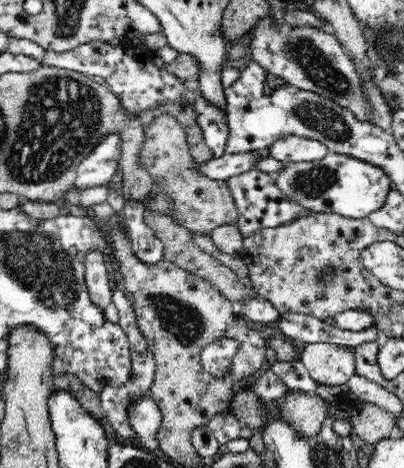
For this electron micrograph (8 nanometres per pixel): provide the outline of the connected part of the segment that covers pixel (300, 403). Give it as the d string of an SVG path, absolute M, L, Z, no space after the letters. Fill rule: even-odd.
M290 390L280 407L281 417L301 434L301 437L318 435L324 419L328 417L328 406L318 394L301 390Z

